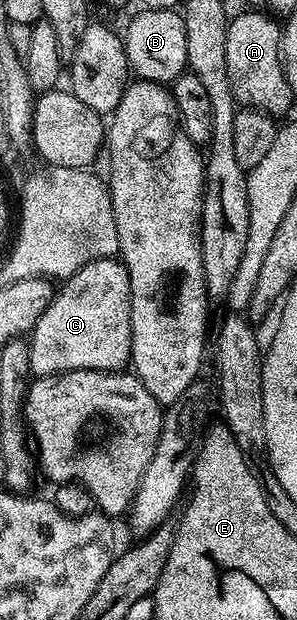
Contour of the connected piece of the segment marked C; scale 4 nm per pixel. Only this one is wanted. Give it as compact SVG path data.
M116 257L88 259L69 279L63 280L64 287L53 294L50 305L42 317L32 324L28 348L30 349L30 369L32 375L57 376L66 371L94 369L95 371L118 371L129 366L132 358L130 349L130 277L123 262Z

